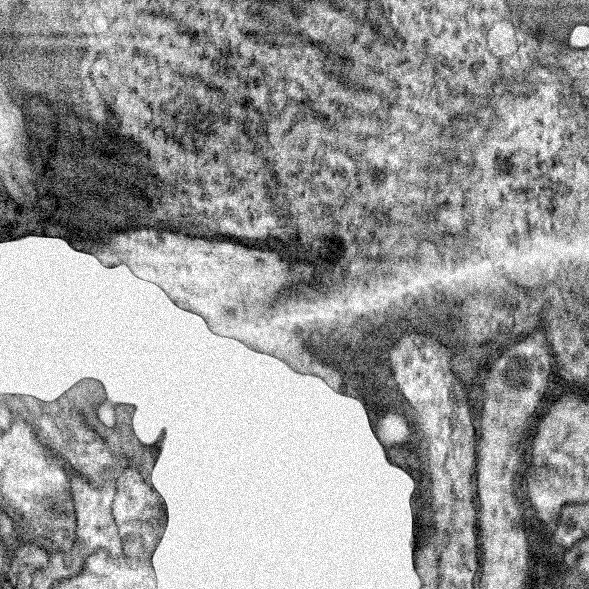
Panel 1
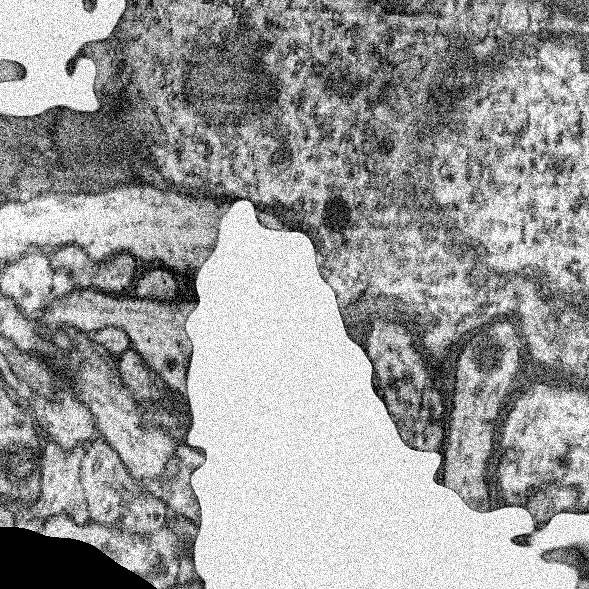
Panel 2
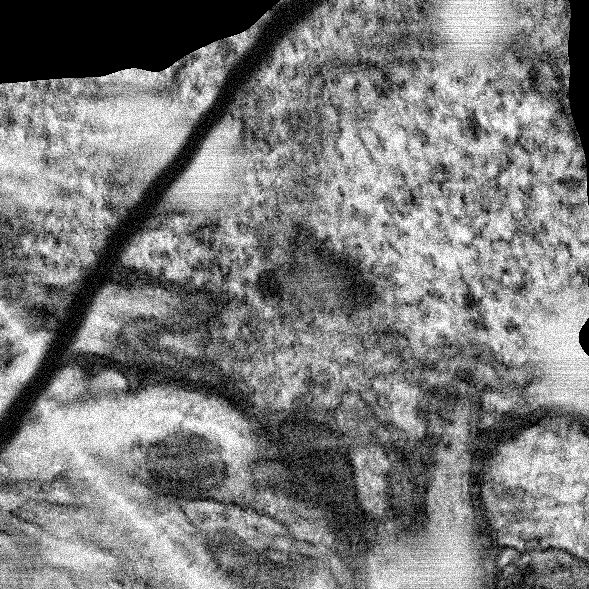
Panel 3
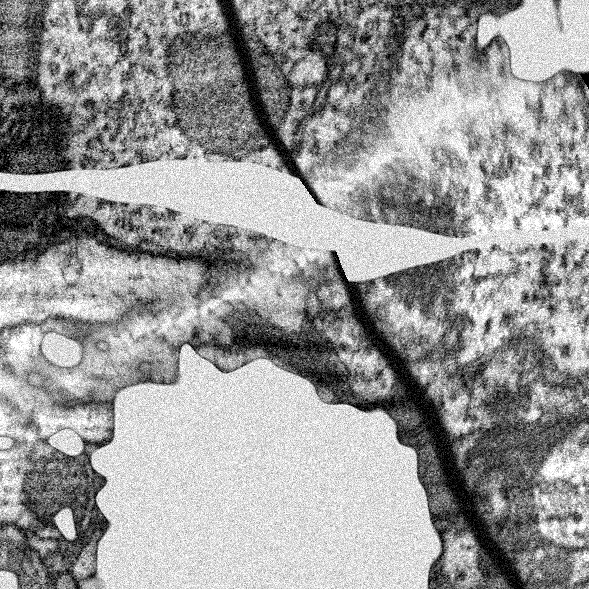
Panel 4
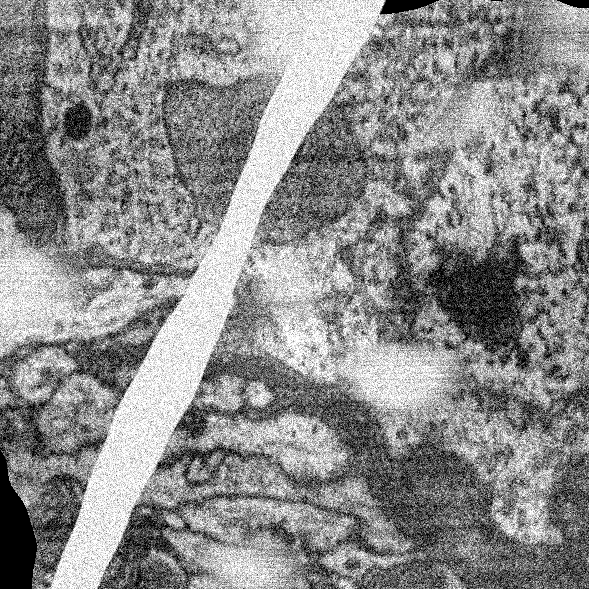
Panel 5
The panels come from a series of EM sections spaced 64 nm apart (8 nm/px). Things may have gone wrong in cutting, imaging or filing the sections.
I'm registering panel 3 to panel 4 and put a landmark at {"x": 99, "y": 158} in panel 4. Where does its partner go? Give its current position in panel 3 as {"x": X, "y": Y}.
{"x": 42, "y": 272}

